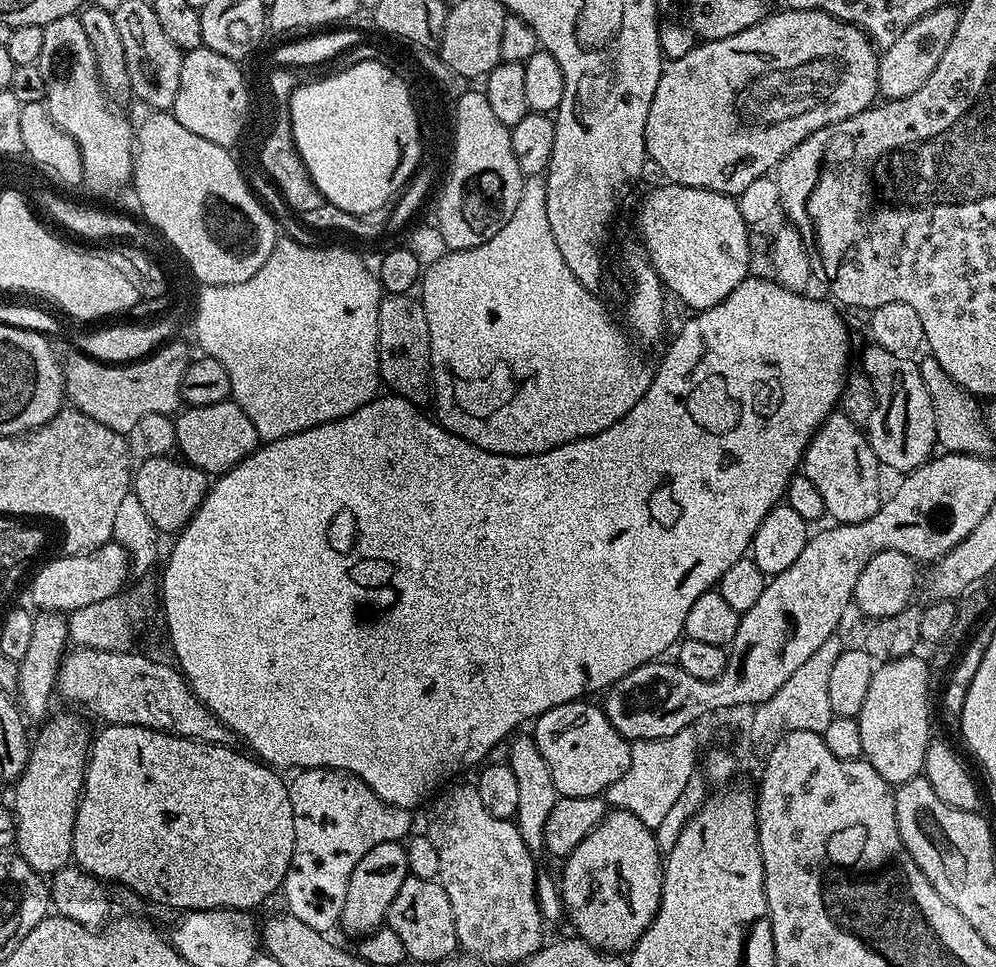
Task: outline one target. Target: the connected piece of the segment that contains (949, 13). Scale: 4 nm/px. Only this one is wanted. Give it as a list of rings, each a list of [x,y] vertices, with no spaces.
[[[945,2],[930,14],[918,18],[898,38],[890,47],[883,49],[879,53],[876,66],[876,90],[885,101],[901,100],[914,90],[919,90],[922,82],[934,74],[934,66],[938,66],[938,61],[942,54],[946,54],[946,46],[950,46],[950,38],[954,38],[954,30],[958,30],[961,9],[955,8],[952,2]]]

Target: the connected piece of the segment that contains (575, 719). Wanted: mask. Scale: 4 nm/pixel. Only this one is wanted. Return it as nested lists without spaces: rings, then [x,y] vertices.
[[[587,699],[571,700],[557,708],[546,710],[534,721],[534,739],[542,758],[546,758],[546,766],[550,766],[550,778],[554,778],[554,786],[560,796],[598,796],[604,793],[622,774],[626,774],[626,766],[630,766],[630,750],[632,745],[628,739],[618,732],[606,718],[603,707],[599,703],[588,704]]]

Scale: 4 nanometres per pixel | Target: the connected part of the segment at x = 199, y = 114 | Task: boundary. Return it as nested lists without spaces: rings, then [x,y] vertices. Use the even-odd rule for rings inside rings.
[[[198,47],[184,52],[182,78],[178,81],[178,98],[170,109],[186,130],[194,130],[198,138],[206,138],[218,146],[231,149],[244,132],[248,120],[248,88],[239,63],[214,50]]]

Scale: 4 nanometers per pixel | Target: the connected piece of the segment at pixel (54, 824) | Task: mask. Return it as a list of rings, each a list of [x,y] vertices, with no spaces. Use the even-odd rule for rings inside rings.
[[[60,712],[43,721],[44,729],[37,734],[36,745],[31,745],[25,770],[15,780],[16,797],[10,803],[16,818],[15,851],[41,874],[56,873],[72,860],[74,822],[90,751],[90,732],[88,736],[87,726],[72,712]]]

